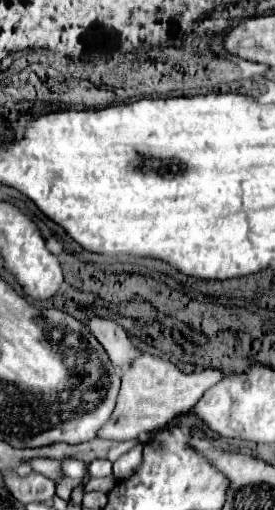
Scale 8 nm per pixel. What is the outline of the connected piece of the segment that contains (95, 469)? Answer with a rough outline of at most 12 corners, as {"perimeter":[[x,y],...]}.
{"perimeter":[[95,460],[89,464],[89,476],[111,476],[109,460]]}

